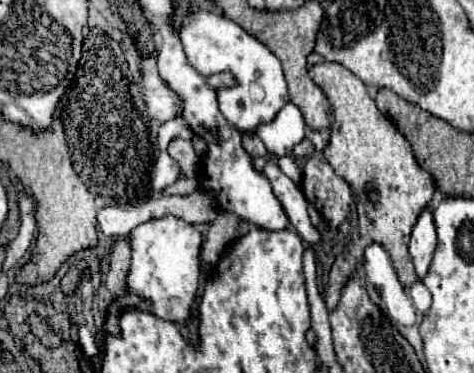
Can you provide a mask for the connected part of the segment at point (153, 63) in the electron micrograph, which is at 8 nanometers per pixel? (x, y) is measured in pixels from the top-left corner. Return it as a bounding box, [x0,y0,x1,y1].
[141,56,181,124]

